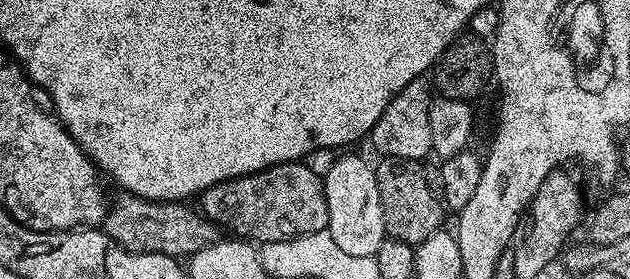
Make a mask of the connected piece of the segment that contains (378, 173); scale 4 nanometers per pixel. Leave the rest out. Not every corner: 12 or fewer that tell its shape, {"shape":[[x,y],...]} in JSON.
{"shape":[[418,163],[374,165],[387,236],[440,231],[441,200]]}

